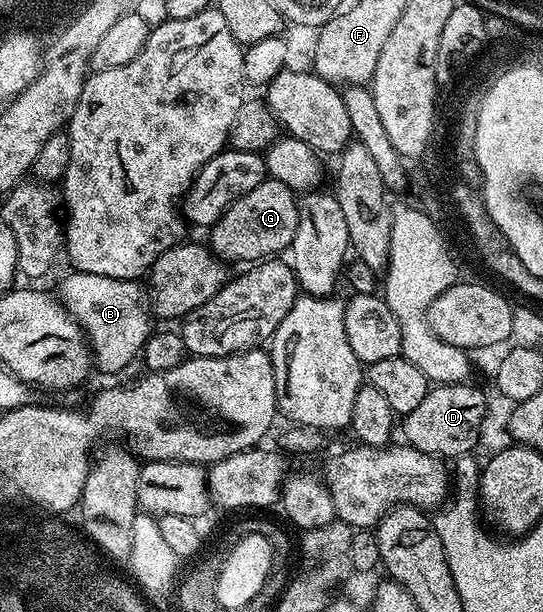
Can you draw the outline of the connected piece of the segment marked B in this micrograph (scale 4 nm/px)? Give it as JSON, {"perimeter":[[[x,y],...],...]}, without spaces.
{"perimeter":[[[75,270],[69,273],[60,284],[58,296],[87,336],[95,367],[104,372],[122,371],[135,356],[137,359],[143,353],[144,344],[154,331],[145,289],[135,280],[102,278],[102,274]]]}

